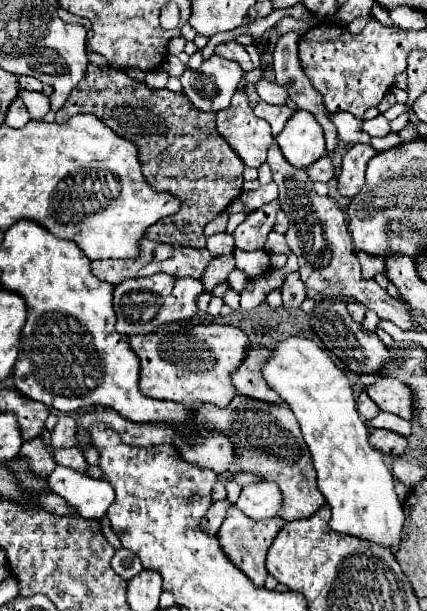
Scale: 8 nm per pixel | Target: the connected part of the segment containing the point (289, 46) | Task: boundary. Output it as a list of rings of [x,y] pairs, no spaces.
[[[289,31],[279,37],[273,53],[273,67],[277,75],[277,85],[285,87],[289,97],[295,101],[299,109],[311,111],[317,121],[321,123],[327,139],[327,151],[333,151],[337,145],[337,131],[333,129],[333,123],[327,119],[325,105],[321,101],[321,95],[311,87],[309,77],[301,69],[299,61],[299,33]]]

